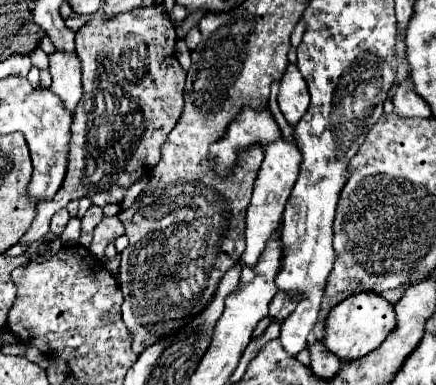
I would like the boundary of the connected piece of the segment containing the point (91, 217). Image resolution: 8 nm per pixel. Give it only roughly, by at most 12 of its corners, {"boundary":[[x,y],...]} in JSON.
{"boundary":[[91,205],[81,221],[81,243],[89,247],[93,229],[103,219],[101,207]]}

